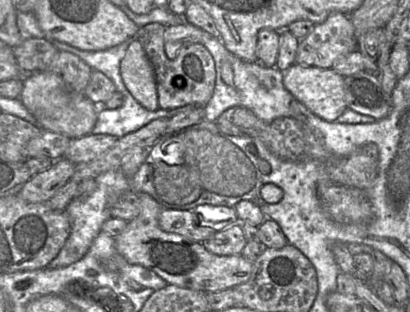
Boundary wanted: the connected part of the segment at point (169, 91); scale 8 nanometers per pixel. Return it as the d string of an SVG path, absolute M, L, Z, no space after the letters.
M149 23L140 27L135 36L154 69L159 108L170 110L185 105L205 106L213 95L216 79L212 55L203 44L192 43L183 45L176 57L170 59L164 50L164 31L164 25Z

